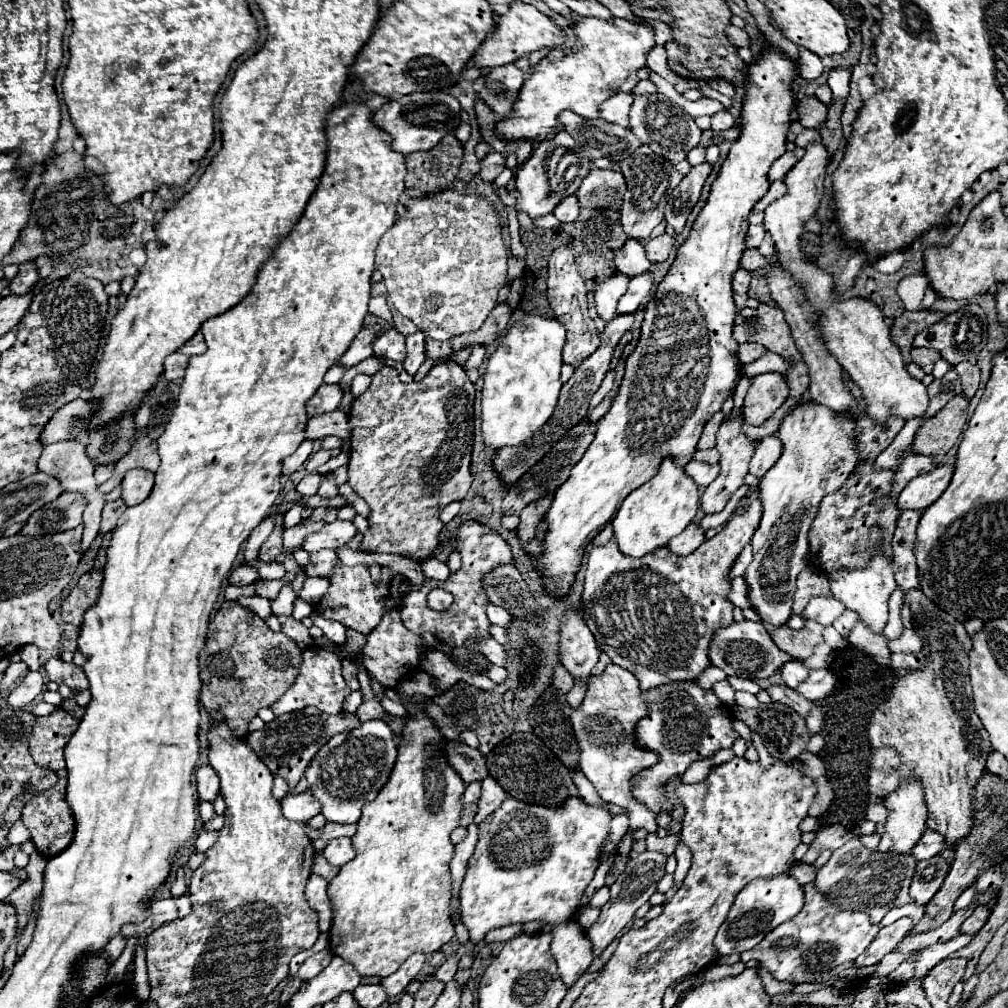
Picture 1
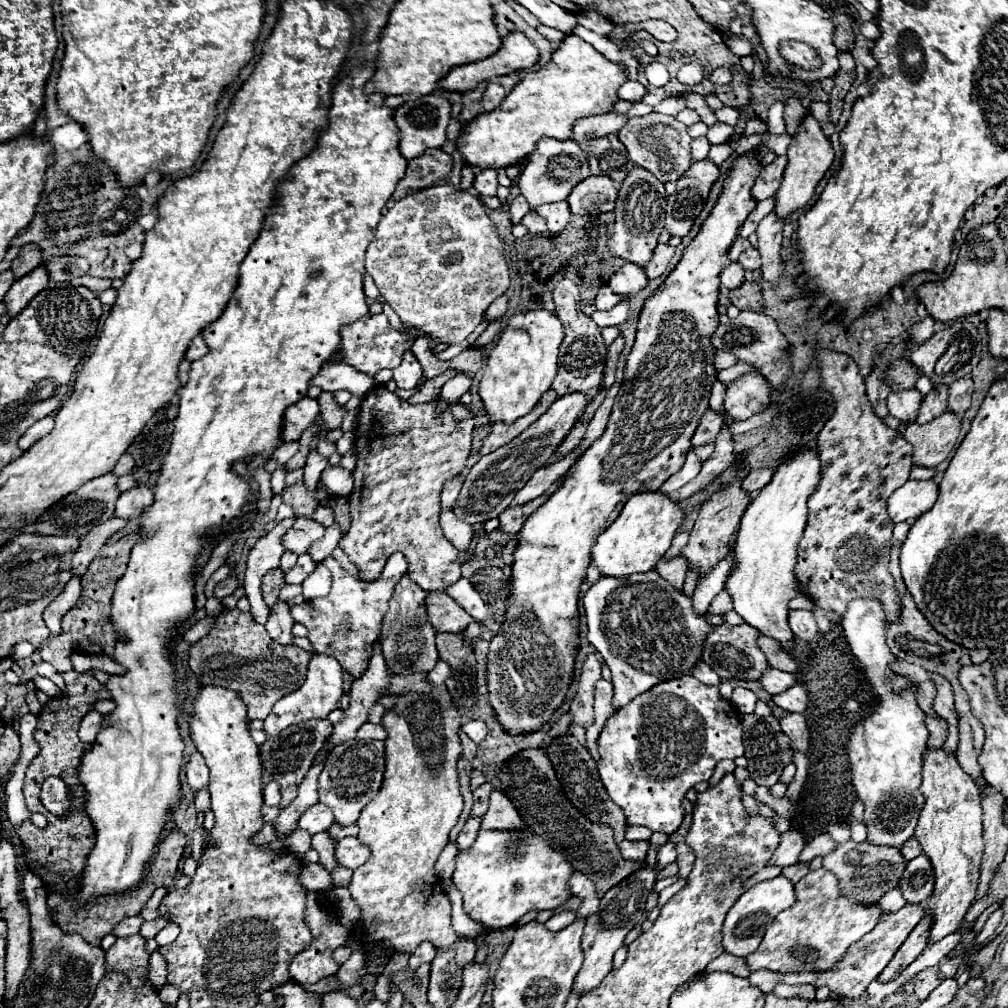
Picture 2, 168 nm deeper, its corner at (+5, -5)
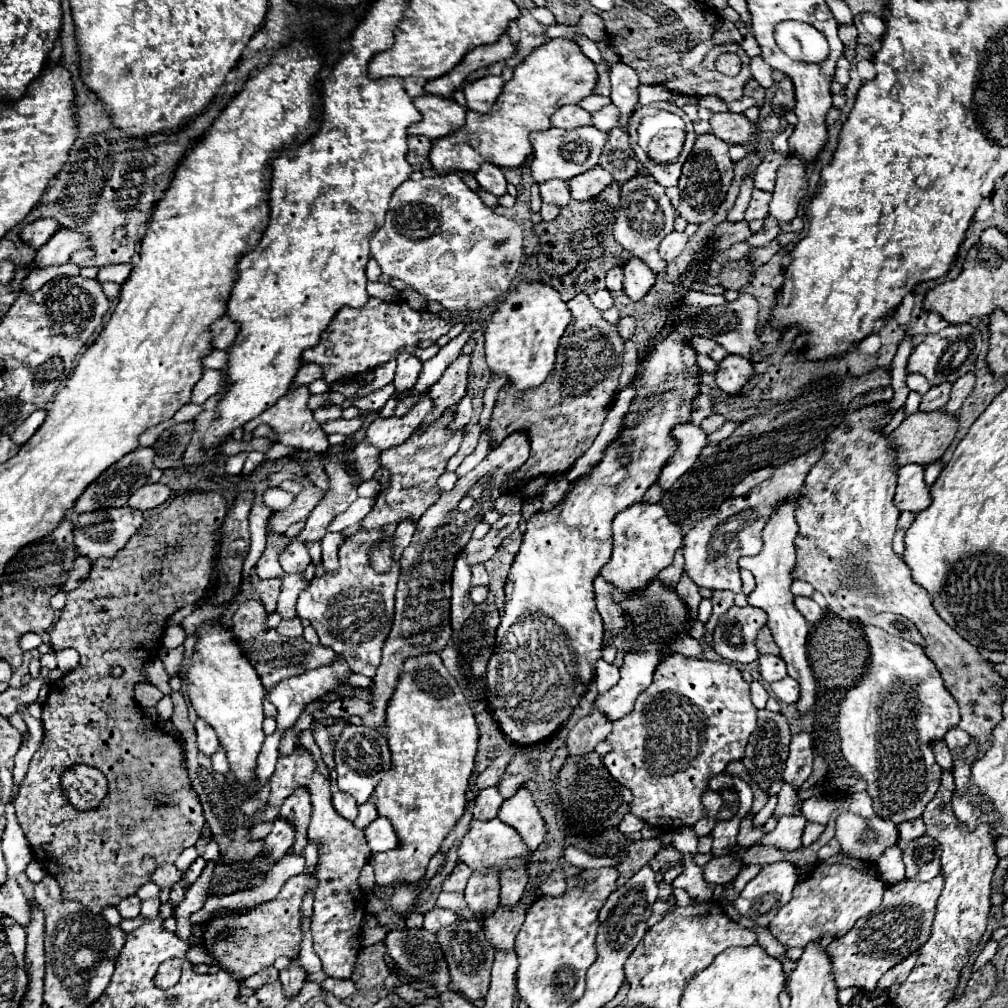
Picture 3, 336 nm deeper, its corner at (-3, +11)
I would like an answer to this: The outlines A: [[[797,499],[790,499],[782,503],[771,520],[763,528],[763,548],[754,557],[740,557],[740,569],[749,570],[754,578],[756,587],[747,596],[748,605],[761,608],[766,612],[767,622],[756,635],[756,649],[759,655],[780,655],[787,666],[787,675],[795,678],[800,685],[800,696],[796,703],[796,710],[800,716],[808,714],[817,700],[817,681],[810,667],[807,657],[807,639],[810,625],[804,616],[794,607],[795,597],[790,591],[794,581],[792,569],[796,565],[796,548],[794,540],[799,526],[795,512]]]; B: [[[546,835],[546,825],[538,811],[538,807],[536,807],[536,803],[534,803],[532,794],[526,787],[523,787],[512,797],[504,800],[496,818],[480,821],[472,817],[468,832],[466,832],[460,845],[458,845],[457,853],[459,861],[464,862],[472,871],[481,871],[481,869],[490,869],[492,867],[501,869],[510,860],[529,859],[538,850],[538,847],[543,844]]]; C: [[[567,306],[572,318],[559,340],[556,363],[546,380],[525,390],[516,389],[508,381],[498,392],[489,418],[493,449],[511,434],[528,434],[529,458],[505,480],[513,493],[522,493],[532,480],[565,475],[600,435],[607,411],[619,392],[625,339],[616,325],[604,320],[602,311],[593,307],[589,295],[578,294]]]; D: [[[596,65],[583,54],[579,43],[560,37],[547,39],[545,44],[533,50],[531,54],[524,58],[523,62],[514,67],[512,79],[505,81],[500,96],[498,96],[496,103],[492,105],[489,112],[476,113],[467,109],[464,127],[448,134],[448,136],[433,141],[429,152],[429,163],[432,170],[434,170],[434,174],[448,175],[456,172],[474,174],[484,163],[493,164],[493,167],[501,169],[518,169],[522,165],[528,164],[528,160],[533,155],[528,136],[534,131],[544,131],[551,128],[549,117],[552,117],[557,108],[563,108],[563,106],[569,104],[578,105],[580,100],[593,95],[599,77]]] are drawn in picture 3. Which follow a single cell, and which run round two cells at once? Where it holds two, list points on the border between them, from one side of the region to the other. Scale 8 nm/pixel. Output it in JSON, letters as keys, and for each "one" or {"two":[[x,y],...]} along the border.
{"A":{"two":[[765,626],[773,637],[780,654]]},"B":{"two":[[497,816],[519,835],[531,854]]},"C":"one","D":"one"}

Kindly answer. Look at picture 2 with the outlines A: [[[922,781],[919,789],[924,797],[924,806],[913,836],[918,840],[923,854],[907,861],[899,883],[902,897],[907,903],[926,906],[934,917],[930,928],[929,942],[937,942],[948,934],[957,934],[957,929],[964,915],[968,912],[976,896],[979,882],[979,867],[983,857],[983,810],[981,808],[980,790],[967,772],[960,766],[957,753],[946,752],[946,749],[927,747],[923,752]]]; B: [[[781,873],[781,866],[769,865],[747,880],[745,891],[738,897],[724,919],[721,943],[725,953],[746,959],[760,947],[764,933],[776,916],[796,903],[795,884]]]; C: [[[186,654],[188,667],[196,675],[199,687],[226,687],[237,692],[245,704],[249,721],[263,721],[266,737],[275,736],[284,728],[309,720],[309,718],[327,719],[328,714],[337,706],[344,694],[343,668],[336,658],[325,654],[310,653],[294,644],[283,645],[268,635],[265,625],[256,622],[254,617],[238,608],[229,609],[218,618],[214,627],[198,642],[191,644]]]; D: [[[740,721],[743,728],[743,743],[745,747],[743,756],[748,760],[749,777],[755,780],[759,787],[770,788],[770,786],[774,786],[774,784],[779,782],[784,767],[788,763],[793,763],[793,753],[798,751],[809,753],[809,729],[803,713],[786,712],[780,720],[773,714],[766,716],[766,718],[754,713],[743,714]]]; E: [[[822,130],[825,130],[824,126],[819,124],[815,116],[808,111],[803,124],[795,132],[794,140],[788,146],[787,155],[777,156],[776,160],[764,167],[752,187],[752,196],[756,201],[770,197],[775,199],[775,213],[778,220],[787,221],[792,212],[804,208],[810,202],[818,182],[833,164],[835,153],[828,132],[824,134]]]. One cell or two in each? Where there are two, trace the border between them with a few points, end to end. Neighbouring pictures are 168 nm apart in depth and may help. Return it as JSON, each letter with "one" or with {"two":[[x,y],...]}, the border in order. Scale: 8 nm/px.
{"A":{"two":[[924,853],[934,872],[934,887],[925,903],[926,905]]},"B":{"two":[[781,875],[760,880],[746,889]]},"C":{"two":[[312,654],[307,663],[303,681],[296,689],[284,695],[271,708],[263,721]]},"D":{"two":[[779,720],[781,729],[790,740],[790,747],[793,752]]},"E":{"two":[[787,154],[786,165],[773,196]]}}

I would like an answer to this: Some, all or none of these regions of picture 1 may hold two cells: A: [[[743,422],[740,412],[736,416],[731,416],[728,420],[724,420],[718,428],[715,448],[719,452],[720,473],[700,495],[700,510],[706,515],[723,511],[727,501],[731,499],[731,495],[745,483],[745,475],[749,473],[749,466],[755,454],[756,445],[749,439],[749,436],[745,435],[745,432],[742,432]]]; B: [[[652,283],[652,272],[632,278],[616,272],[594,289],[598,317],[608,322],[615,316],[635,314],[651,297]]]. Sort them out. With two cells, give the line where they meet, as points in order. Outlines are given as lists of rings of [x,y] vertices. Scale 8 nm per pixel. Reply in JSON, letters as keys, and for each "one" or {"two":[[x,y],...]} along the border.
{"A":"one","B":{"two":[[630,278],[627,283],[627,289],[617,301],[616,315]]}}

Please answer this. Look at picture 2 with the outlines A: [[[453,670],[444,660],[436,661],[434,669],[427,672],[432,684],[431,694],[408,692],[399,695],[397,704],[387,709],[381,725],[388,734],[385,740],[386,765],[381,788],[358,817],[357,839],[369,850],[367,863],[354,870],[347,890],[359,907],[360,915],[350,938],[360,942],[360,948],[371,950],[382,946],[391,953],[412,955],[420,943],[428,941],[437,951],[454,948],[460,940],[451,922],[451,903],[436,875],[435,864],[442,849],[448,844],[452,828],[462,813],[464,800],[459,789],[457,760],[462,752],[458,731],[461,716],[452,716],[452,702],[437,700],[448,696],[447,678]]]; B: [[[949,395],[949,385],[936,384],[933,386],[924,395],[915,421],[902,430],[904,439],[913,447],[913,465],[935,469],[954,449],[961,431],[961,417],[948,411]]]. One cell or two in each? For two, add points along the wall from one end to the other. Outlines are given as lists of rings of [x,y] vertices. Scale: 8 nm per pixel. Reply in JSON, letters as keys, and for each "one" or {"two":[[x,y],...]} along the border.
{"A":"one","B":{"two":[[947,409],[929,422],[917,423],[915,420]]}}

